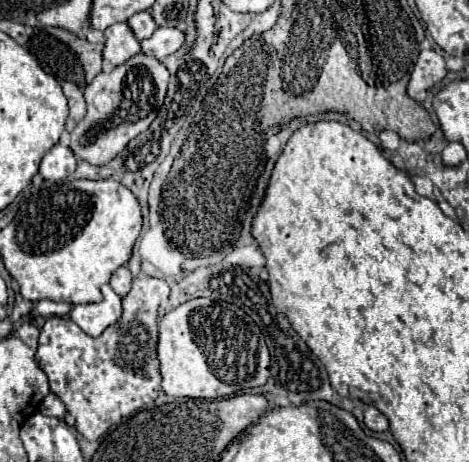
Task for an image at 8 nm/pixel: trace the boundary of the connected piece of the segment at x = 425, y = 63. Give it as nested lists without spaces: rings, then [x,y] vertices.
[[[431,49],[429,51],[421,51],[419,59],[417,59],[415,67],[413,67],[409,85],[407,85],[407,95],[415,99],[419,93],[429,91],[437,83],[441,83],[445,75],[447,75],[445,59],[439,53],[431,51]]]

